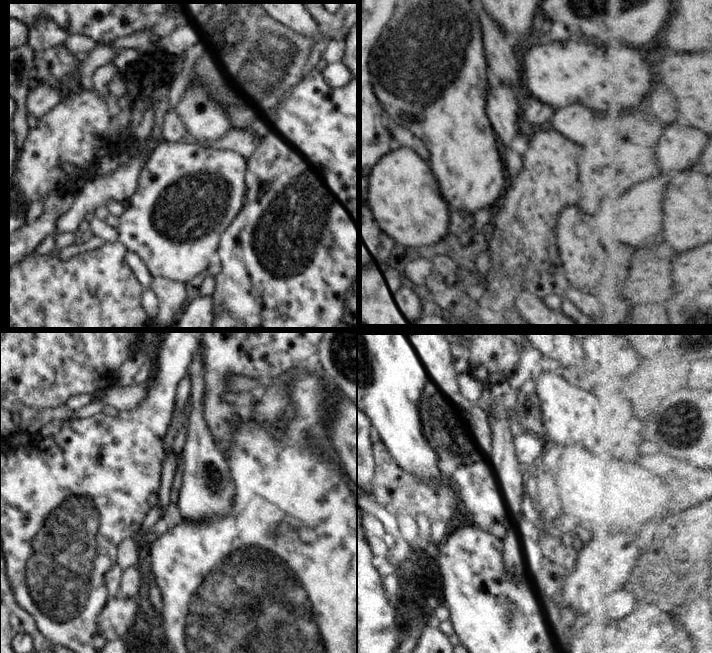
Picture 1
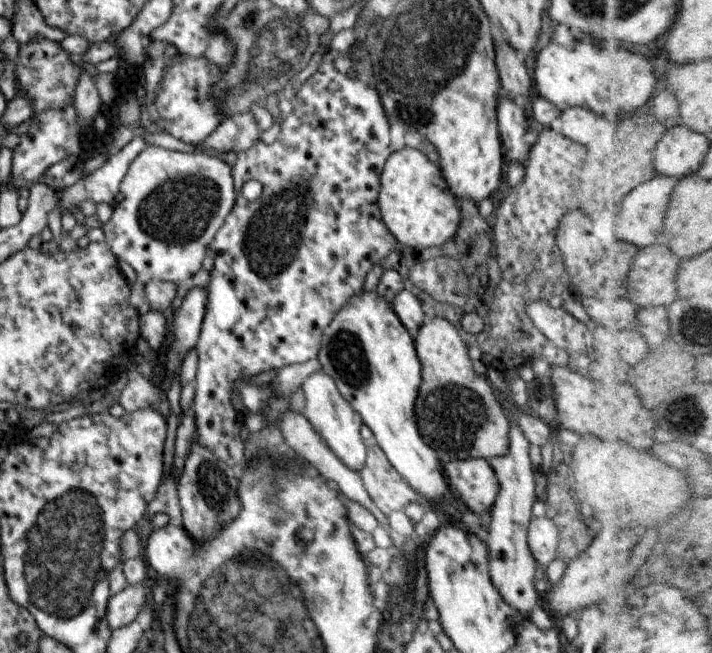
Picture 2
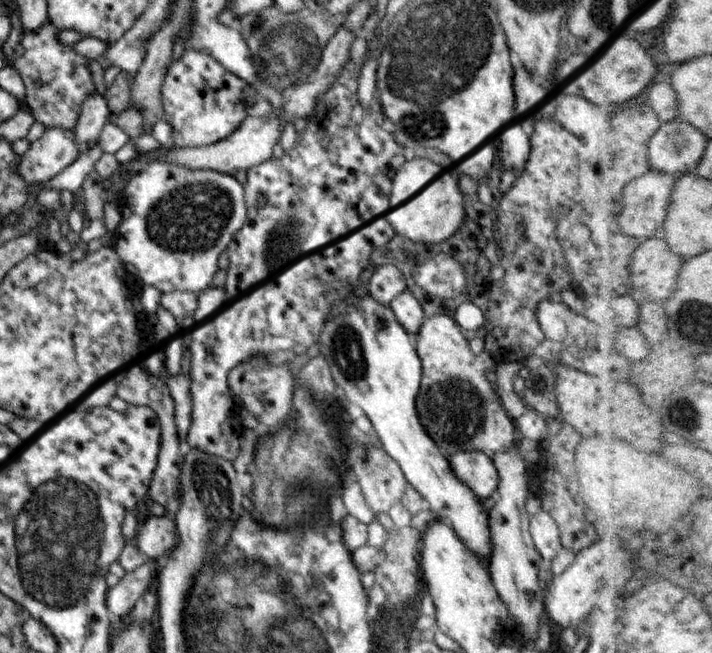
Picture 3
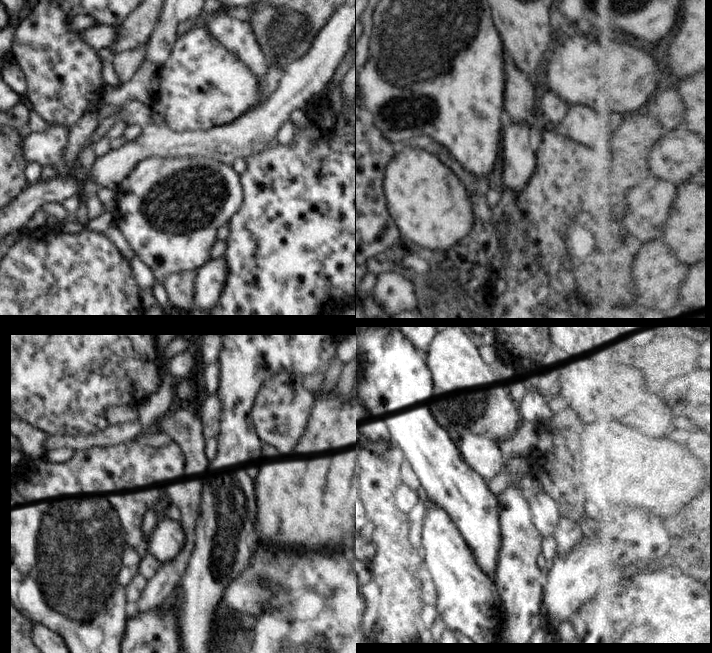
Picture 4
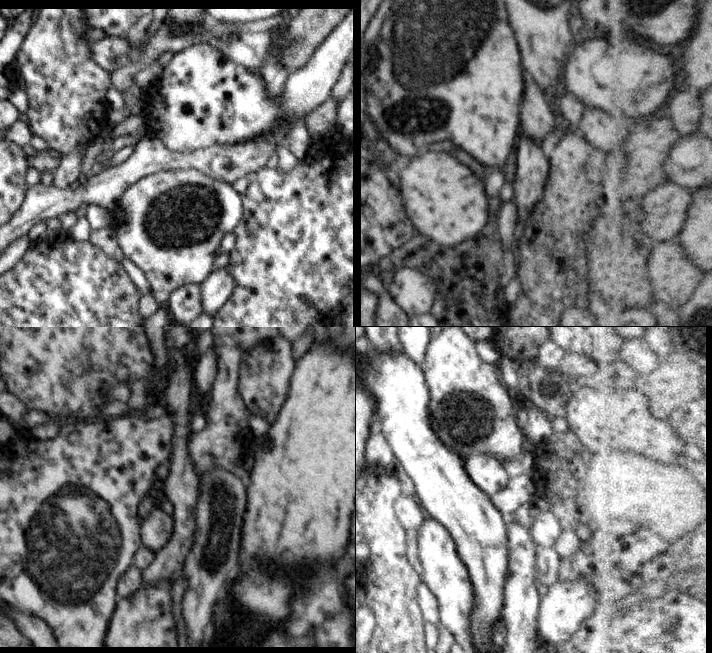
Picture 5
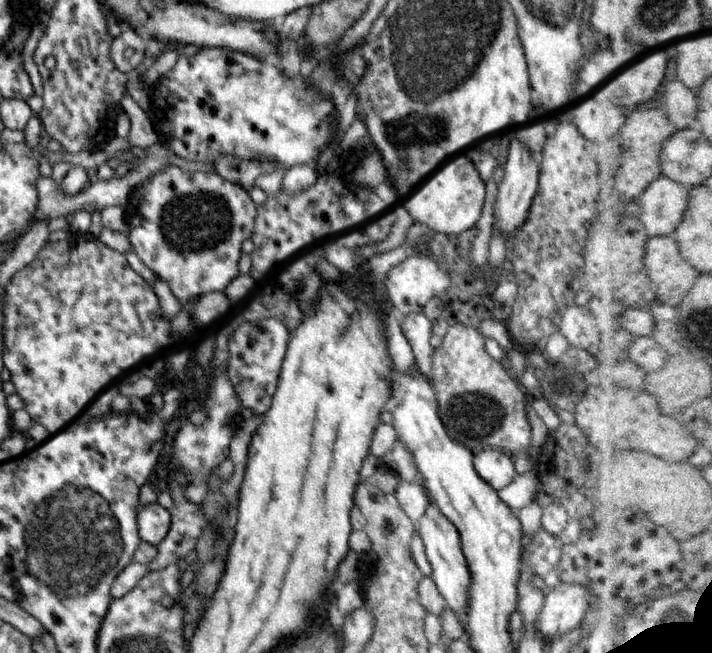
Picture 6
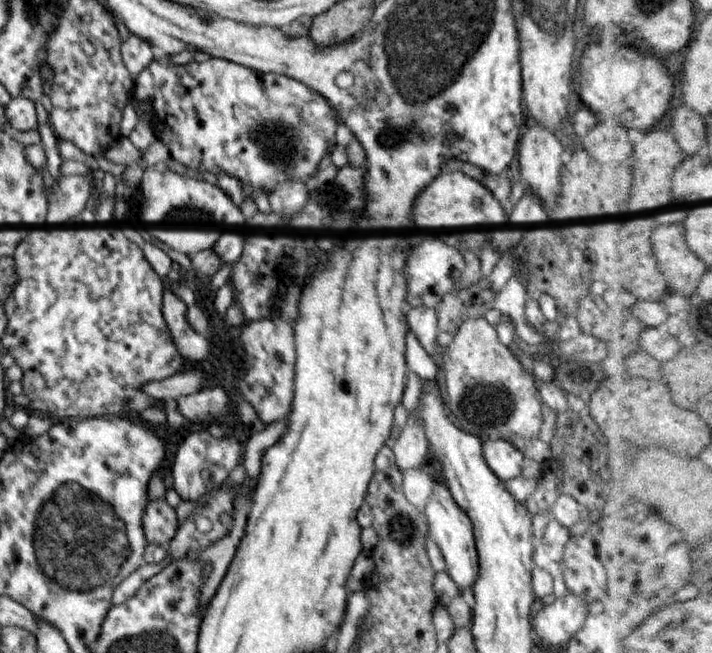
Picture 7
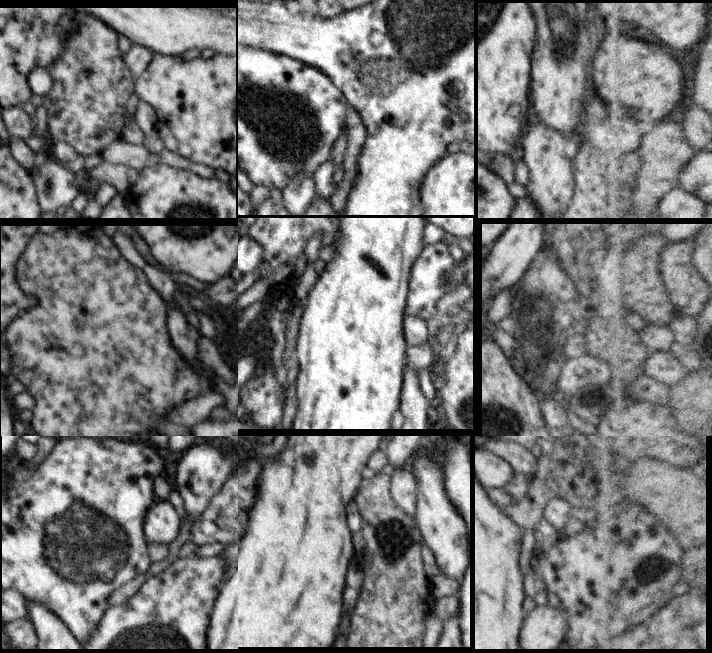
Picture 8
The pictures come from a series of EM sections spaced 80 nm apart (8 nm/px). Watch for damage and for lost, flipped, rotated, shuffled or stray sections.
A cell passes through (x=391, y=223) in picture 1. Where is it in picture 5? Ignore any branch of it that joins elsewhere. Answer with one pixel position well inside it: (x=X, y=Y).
(x=445, y=200)

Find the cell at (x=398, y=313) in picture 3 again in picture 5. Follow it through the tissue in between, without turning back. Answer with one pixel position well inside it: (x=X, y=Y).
(x=414, y=333)

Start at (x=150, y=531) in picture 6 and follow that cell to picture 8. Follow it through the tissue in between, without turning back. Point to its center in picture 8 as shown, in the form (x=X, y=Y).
(x=162, y=524)

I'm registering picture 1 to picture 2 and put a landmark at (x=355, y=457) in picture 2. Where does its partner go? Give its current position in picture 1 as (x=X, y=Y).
(x=365, y=461)

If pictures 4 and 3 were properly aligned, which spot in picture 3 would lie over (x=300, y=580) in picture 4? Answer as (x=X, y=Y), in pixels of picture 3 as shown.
(x=288, y=576)

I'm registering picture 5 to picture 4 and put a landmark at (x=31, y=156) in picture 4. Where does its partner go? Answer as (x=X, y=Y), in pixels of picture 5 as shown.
(x=27, y=171)

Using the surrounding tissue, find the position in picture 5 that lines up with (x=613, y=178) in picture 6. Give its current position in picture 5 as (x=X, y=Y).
(x=623, y=186)

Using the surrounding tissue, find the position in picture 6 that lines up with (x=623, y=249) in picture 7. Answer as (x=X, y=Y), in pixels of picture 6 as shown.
(x=617, y=258)

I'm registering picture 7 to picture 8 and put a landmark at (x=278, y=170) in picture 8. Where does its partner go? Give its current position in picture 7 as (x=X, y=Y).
(x=272, y=192)

